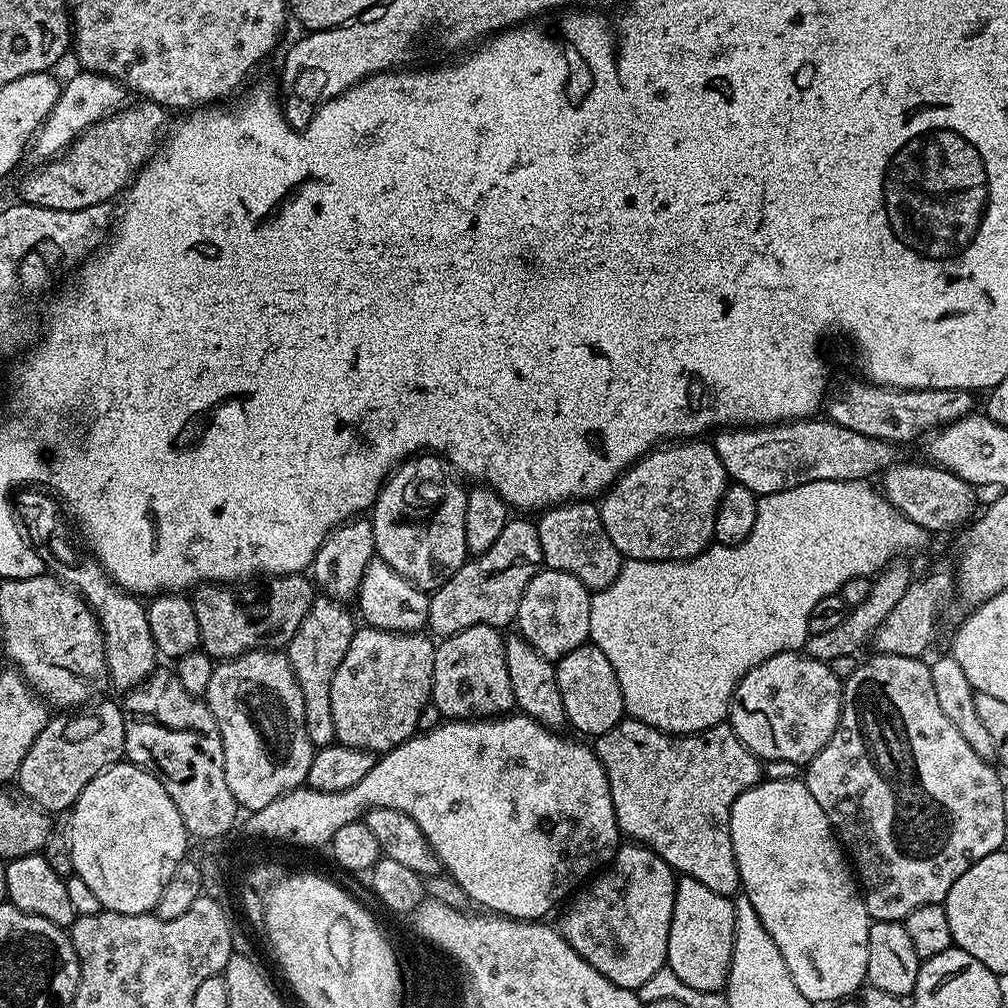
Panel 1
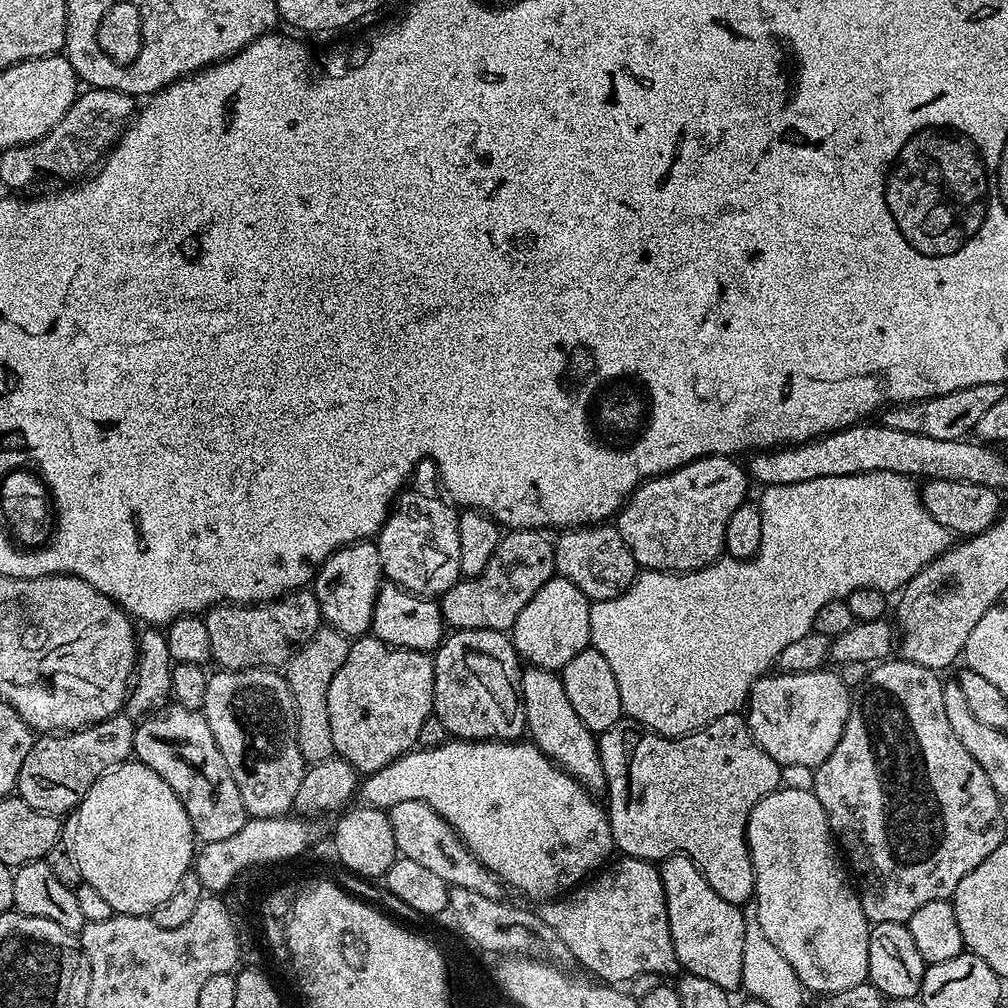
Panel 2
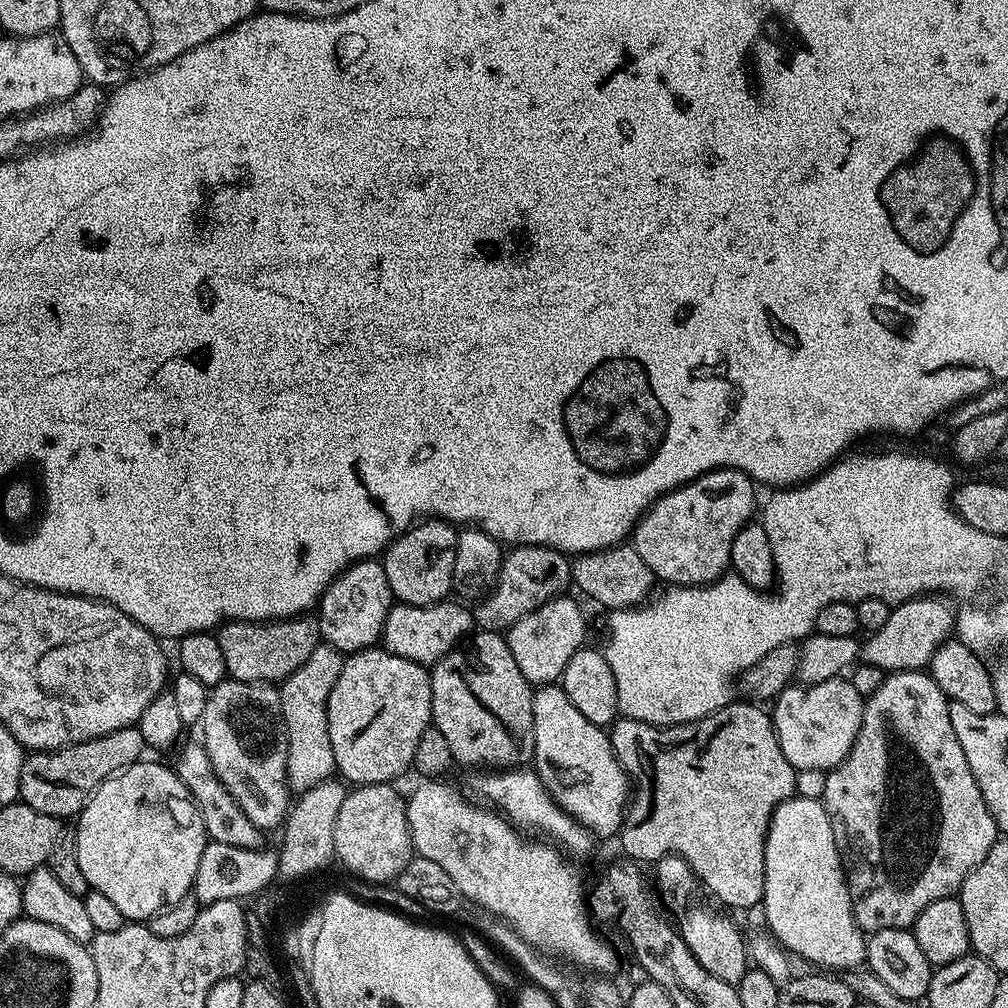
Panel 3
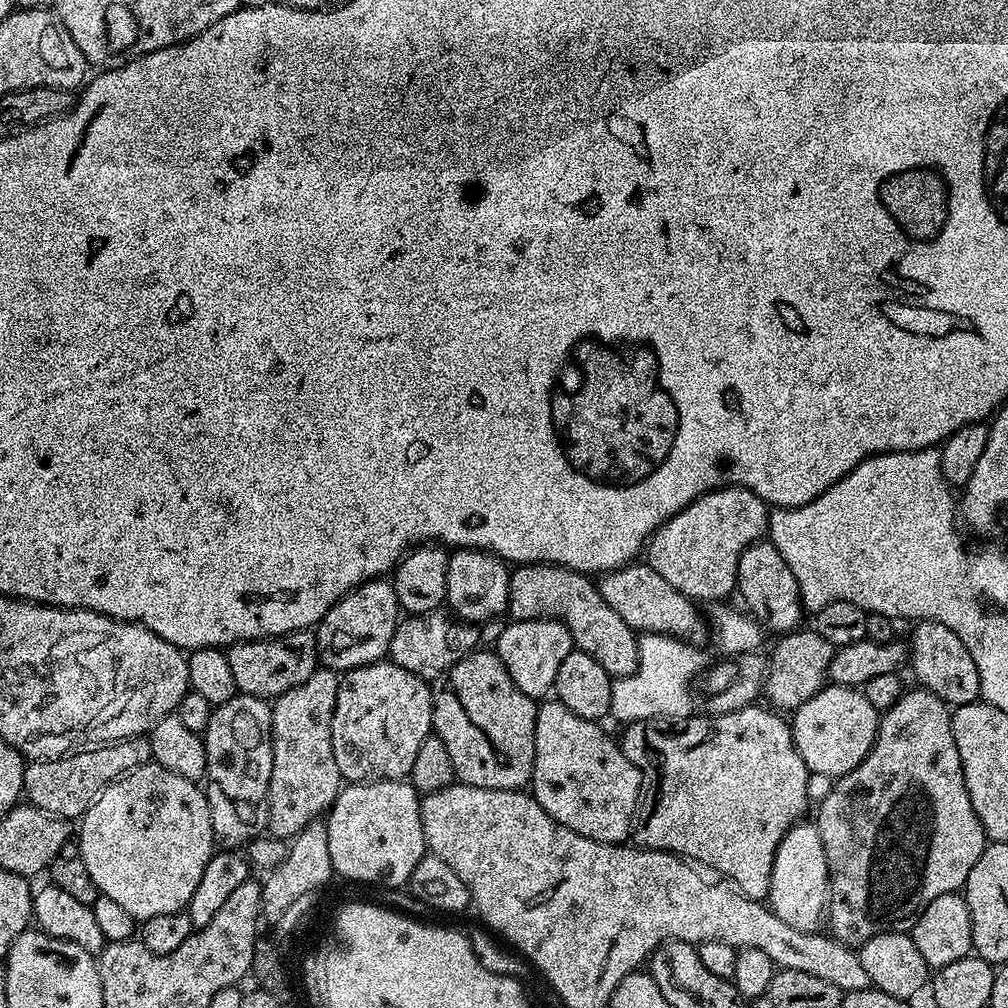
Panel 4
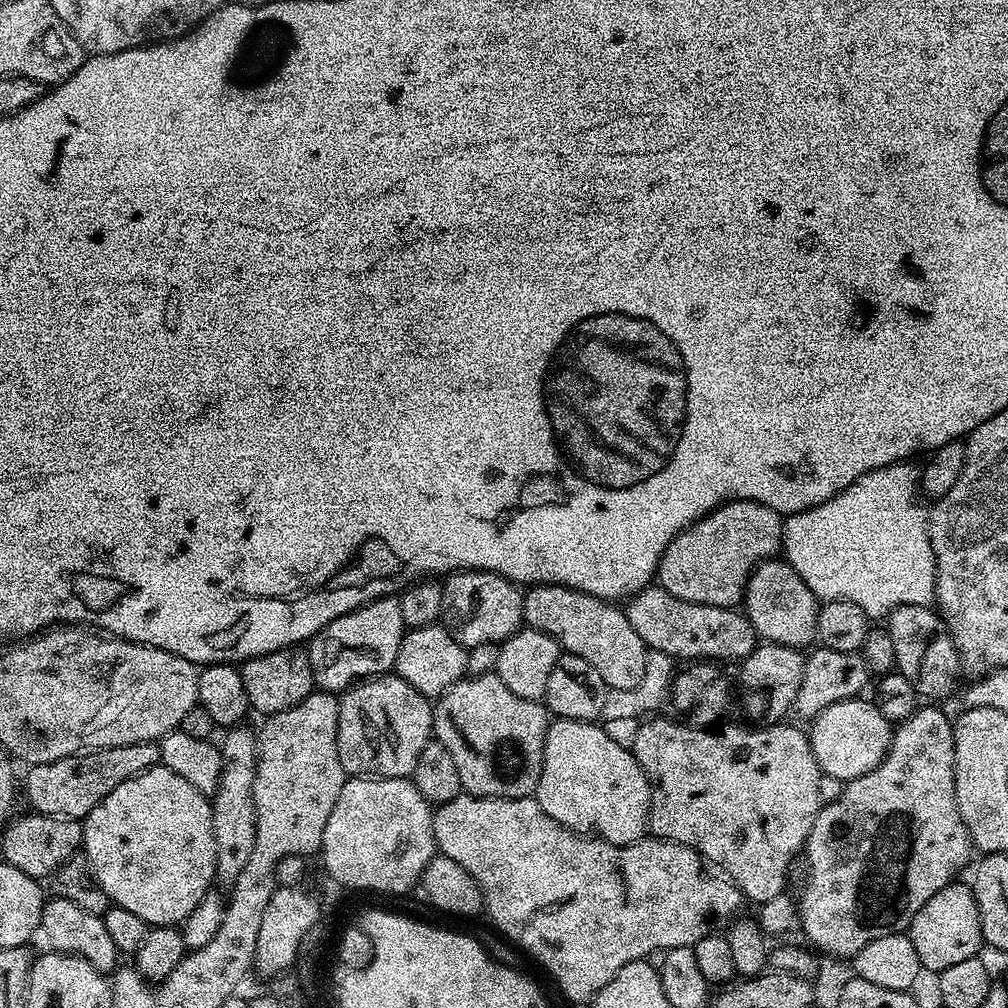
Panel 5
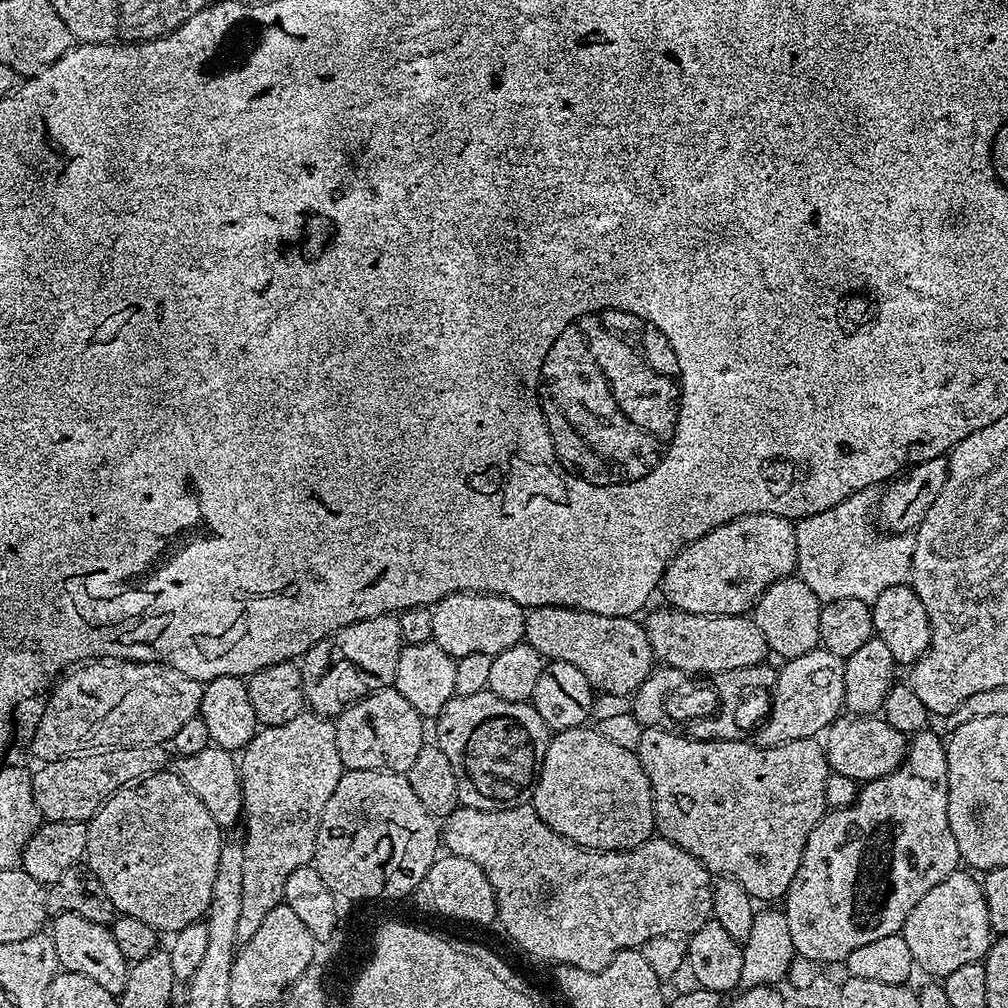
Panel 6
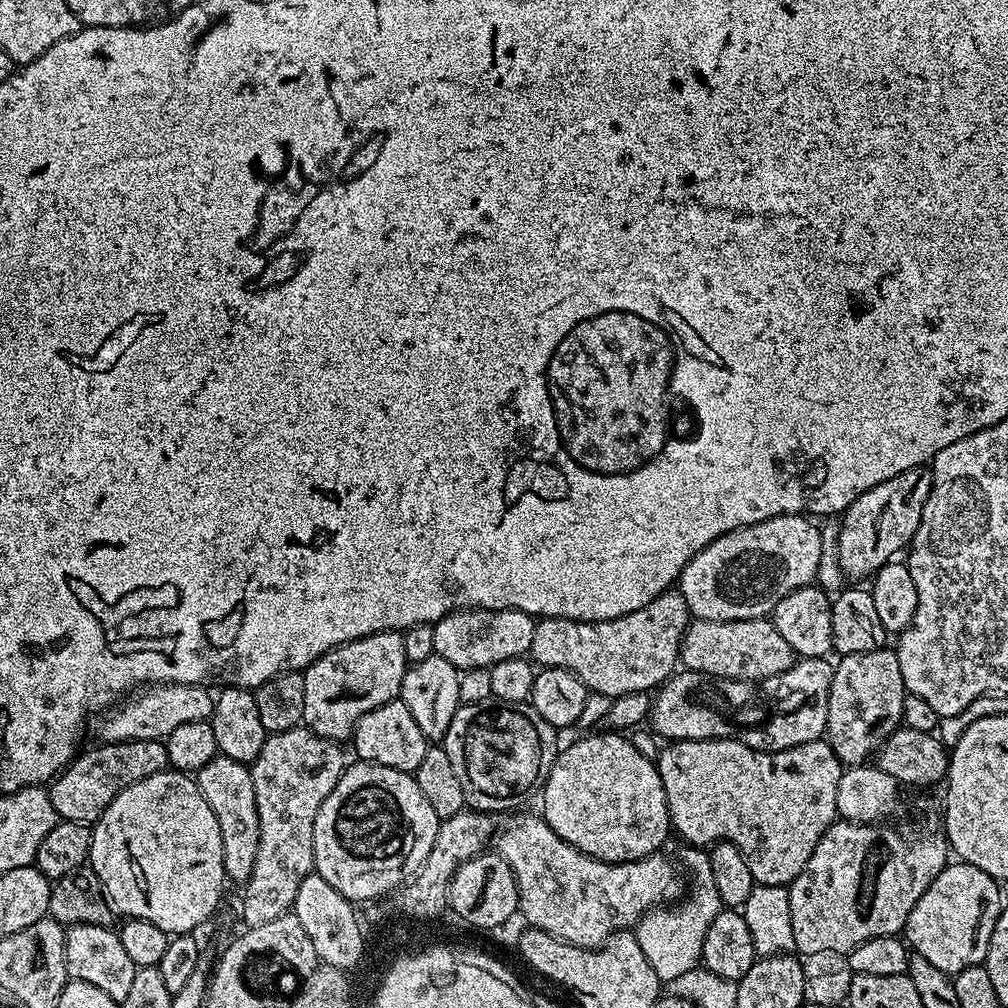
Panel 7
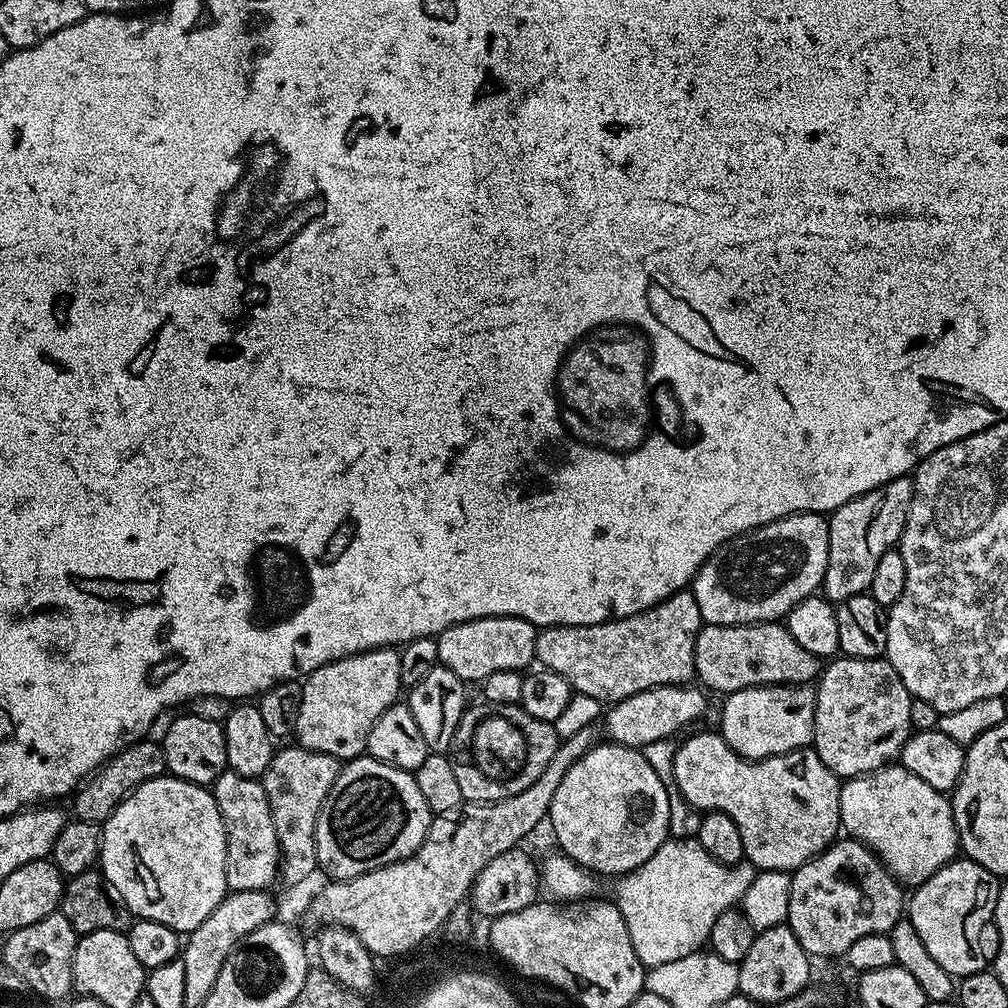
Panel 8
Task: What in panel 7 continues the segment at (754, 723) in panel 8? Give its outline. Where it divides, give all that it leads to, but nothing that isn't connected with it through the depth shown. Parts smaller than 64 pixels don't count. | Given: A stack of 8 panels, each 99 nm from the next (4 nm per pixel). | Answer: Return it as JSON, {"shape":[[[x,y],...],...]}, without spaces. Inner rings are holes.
{"shape":[[[809,656],[797,659],[790,670],[763,681],[762,688],[772,700],[788,700],[785,712],[776,712],[761,728],[748,728],[742,733],[746,746],[759,752],[781,752],[806,742],[821,739],[826,733],[826,710],[828,709],[828,687],[832,681],[833,665],[827,659]]]}

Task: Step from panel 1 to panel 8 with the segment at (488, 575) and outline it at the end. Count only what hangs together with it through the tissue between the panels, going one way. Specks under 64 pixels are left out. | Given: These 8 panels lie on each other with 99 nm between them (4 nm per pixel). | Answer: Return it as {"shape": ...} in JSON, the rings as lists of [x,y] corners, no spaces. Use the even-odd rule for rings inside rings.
{"shape":[[[685,590],[675,592],[661,604],[621,620],[607,620],[601,624],[586,626],[558,624],[555,628],[540,628],[536,634],[536,660],[541,669],[562,674],[562,678],[566,678],[566,682],[572,687],[573,693],[580,695],[581,692],[592,700],[615,702],[658,686],[687,685],[696,675],[694,642],[701,627],[698,602],[692,591]]]}

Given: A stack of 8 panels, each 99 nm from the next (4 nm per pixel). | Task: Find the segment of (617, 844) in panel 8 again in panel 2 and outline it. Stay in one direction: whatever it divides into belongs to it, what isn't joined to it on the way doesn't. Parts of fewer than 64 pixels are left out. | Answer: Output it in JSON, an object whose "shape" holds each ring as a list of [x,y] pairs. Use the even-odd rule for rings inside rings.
{"shape":[[[525,667],[520,674],[520,693],[524,699],[527,735],[531,743],[546,754],[557,766],[589,790],[605,787],[604,771],[600,761],[597,737],[578,718],[570,698],[566,698],[564,681],[555,671],[546,668]]]}

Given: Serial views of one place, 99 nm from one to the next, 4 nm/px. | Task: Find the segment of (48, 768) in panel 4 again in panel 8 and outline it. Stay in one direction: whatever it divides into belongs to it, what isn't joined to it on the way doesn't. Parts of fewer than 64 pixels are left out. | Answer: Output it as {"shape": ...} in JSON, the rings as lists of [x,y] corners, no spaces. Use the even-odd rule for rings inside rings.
{"shape":[[[145,738],[126,746],[117,756],[112,756],[104,764],[100,765],[87,780],[81,783],[71,797],[70,803],[74,811],[75,819],[85,820],[91,824],[103,825],[105,820],[114,814],[114,810],[127,798],[135,788],[150,782],[154,778],[165,775],[168,772],[168,763],[163,747],[156,744],[152,738]]]}

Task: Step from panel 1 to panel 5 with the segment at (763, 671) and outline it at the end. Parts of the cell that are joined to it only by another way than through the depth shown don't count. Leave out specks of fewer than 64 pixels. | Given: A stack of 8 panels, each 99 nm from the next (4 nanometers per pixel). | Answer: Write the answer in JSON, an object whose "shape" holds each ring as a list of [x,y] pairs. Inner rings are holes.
{"shape":[[[853,698],[826,706],[811,721],[810,739],[821,773],[845,782],[870,774],[882,762],[892,744],[893,725],[871,699]]]}

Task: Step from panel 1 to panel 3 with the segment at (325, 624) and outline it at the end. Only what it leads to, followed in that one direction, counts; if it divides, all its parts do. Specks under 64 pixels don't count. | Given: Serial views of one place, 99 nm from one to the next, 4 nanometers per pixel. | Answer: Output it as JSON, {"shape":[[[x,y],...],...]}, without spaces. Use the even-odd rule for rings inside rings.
{"shape":[[[321,643],[279,685],[280,701],[284,725],[288,735],[288,757],[286,770],[288,771],[288,786],[293,793],[299,794],[318,786],[318,782],[333,779],[336,772],[334,750],[330,746],[330,730],[328,729],[328,699],[330,690],[334,690],[334,682],[338,682],[338,674],[342,674],[345,657],[329,644]]]}

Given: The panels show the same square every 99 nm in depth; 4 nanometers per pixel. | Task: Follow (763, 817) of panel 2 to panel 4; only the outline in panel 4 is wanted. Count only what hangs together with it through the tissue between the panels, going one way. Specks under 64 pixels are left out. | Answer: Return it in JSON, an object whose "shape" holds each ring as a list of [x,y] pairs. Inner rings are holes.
{"shape":[[[797,822],[785,834],[778,850],[774,854],[774,866],[770,874],[770,890],[766,900],[774,914],[786,922],[786,926],[794,926],[794,930],[814,932],[821,927],[826,916],[828,906],[828,867],[826,866],[826,852],[822,850],[822,840],[818,834],[815,823]]]}

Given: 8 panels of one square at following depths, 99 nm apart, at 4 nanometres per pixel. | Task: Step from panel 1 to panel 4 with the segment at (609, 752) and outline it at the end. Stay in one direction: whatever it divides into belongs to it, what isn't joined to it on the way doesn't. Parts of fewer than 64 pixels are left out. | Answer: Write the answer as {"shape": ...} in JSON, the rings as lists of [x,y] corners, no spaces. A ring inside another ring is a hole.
{"shape":[[[760,707],[717,716],[693,714],[679,720],[633,720],[618,743],[643,777],[642,799],[634,821],[635,843],[675,852],[713,868],[736,883],[742,894],[763,901],[770,890],[774,854],[785,834],[810,808],[810,801],[806,794],[809,770],[792,741],[791,723],[779,711]]]}

